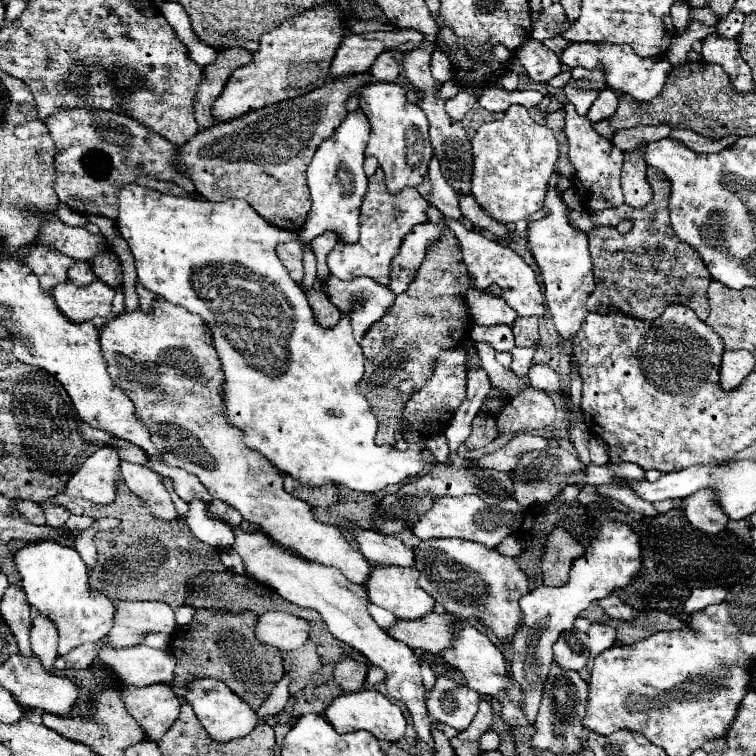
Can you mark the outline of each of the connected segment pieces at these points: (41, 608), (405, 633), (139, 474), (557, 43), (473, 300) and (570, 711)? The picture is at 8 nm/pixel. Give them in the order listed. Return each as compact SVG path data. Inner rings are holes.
M38 540L28 542L18 552L30 552L30 558L46 558L46 594L36 588L30 590L30 606L54 620L60 634L60 656L68 654L80 644L96 642L96 638L102 638L106 632L110 632L110 626L114 626L114 604L100 592L90 590L86 564L72 546L60 544L56 540Z
M432 612L418 620L400 620L390 628L390 636L408 644L414 650L440 654L450 648L460 630L460 618L448 612Z
M122 460L120 472L122 472L122 480L126 482L126 486L136 496L140 496L146 506L152 508L154 516L158 516L162 520L178 518L168 492L164 488L164 484L160 482L158 474L154 474L154 470L150 470L148 466L140 466L140 464Z
M554 36L554 38L548 38L548 40L544 40L544 44L550 48L550 50L554 50L558 56L562 54L562 48L566 48L566 46L570 46L570 42L564 38L564 36Z
M468 284L466 304L476 324L484 324L484 326L508 324L510 326L518 318L518 314L514 312L514 308L506 304L506 300L490 292L474 292L474 284Z
M556 662L550 668L548 680L544 684L544 696L540 702L540 712L536 718L536 732L532 736L532 750L548 750L554 754L570 754L582 748L582 730L584 730L584 714L586 714L586 700L588 700L588 684L586 680L572 670L562 670Z

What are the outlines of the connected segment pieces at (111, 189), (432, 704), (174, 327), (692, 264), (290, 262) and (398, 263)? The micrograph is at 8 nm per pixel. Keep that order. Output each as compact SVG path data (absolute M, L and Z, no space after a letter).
M58 110L46 120L56 146L56 180L54 190L62 204L90 216L100 214L116 220L118 216L118 194L124 184L134 184L138 176L152 176L156 180L168 180L194 194L190 176L182 176L174 168L174 152L178 146L160 134L144 128L136 120L108 110Z
M438 676L434 688L426 694L426 708L432 718L456 728L466 730L478 712L480 694L450 680L448 676Z
M158 298L150 312L142 312L140 308L134 312L122 312L110 318L98 332L102 356L108 364L108 374L134 402L138 420L142 420L142 424L146 424L150 430L150 438L154 444L158 444L158 450L162 452L162 460L166 460L166 464L198 476L202 484L206 484L210 496L240 510L244 520L262 526L268 536L286 548L292 548L302 558L338 568L352 584L366 582L366 576L370 576L370 564L362 552L352 548L338 528L314 520L310 506L284 490L282 474L276 468L270 468L262 456L250 452L250 448L242 444L242 430L232 428L226 422L218 394L218 388L222 384L222 368L216 350L210 344L208 324L200 316Z
M648 168L648 184L652 188L652 200L646 208L630 208L634 228L628 234L620 234L614 226L594 226L588 234L596 274L596 290L590 294L588 310L598 312L598 306L608 306L618 308L630 318L654 322L666 306L684 304L692 308L700 320L706 320L710 310L706 296L710 274L696 250L680 242L670 226L670 184L666 176Z
M300 240L286 242L286 244L280 244L280 246L278 246L278 256L280 256L282 264L284 264L286 270L290 272L292 280L298 282L298 284L302 284L302 280L304 280L302 254L304 254L304 248L302 248L302 242L300 242Z
M420 224L414 226L410 234L406 234L400 254L390 264L390 290L396 294L404 292L408 284L414 280L430 242L440 236L440 226L436 224Z

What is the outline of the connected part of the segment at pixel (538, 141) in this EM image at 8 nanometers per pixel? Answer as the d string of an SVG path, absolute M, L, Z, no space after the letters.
M514 104L506 110L504 120L494 120L494 122L482 124L480 132L476 132L470 142L472 142L472 156L474 156L472 194L478 200L478 204L482 208L486 208L486 212L490 212L490 216L512 226L518 220L524 220L542 208L548 180L550 180L552 172L556 170L556 160L558 160L558 140L556 140L554 132L550 132L548 126L538 124L524 106Z

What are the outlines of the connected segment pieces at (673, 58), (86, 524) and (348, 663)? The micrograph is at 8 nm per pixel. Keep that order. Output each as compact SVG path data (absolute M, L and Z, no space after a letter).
M692 22L690 30L686 30L684 34L680 34L680 36L676 36L672 40L672 44L670 44L668 52L666 52L666 58L672 62L672 66L682 66L688 60L688 50L690 50L692 42L698 40L698 38L702 38L700 28L702 28L702 24Z
M71 515L64 528L70 531L83 531L89 528L95 522L88 516Z
M344 658L336 664L334 678L344 694L354 694L354 692L362 690L364 680L366 680L366 672L368 672L368 668L364 664L350 660L350 658Z

